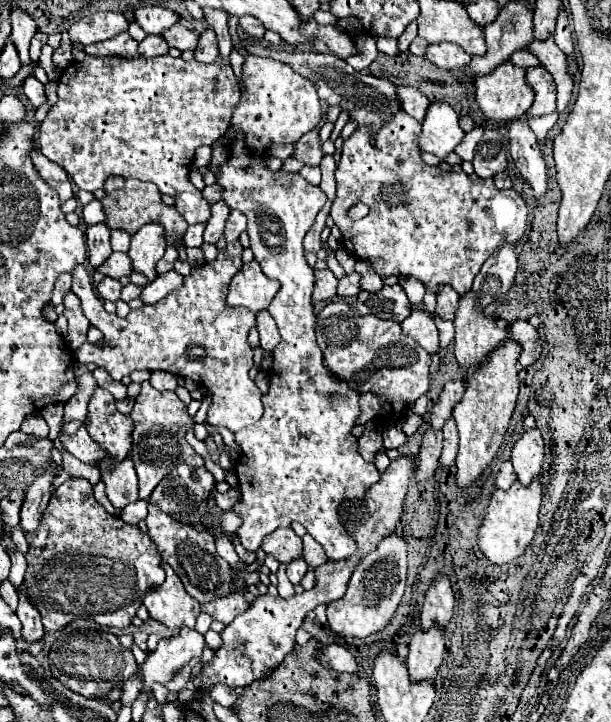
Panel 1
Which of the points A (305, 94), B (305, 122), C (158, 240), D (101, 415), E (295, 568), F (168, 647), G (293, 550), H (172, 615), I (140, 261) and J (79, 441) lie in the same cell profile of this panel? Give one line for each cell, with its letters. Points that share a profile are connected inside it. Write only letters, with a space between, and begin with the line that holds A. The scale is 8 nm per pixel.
A B
C I
D
E
F
G
H
J

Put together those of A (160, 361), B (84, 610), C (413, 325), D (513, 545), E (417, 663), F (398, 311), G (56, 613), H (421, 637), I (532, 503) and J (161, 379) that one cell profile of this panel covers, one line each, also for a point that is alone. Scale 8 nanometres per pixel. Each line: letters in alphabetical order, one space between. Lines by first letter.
A
B G
C
D I
E H
F
J

